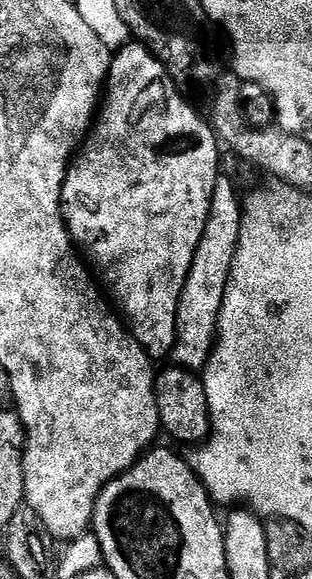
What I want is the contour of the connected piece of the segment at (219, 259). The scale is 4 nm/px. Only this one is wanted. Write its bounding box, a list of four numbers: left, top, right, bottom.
[171,174,243,373]

